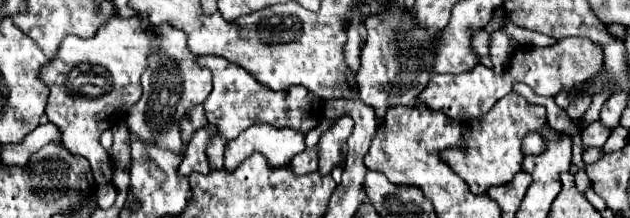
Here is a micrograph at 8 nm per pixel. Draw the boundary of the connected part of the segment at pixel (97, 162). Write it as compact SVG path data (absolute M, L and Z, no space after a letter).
M111 17L105 25L99 27L99 31L89 39L79 39L75 35L69 35L63 39L61 49L53 61L49 61L45 67L41 67L41 79L49 87L49 101L45 115L51 123L59 125L63 129L63 147L67 151L83 155L91 169L97 185L111 183L111 159L107 151L99 145L99 137L105 129L113 127L117 121L121 121L127 113L127 109L139 101L141 97L141 75L147 69L147 59L155 51L153 43L161 41L161 33L153 33L143 29L139 17Z

